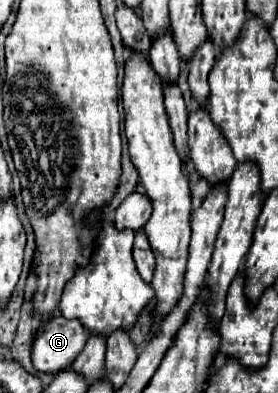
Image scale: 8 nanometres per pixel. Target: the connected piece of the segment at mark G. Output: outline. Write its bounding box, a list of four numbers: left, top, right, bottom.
[33,317,89,373]

